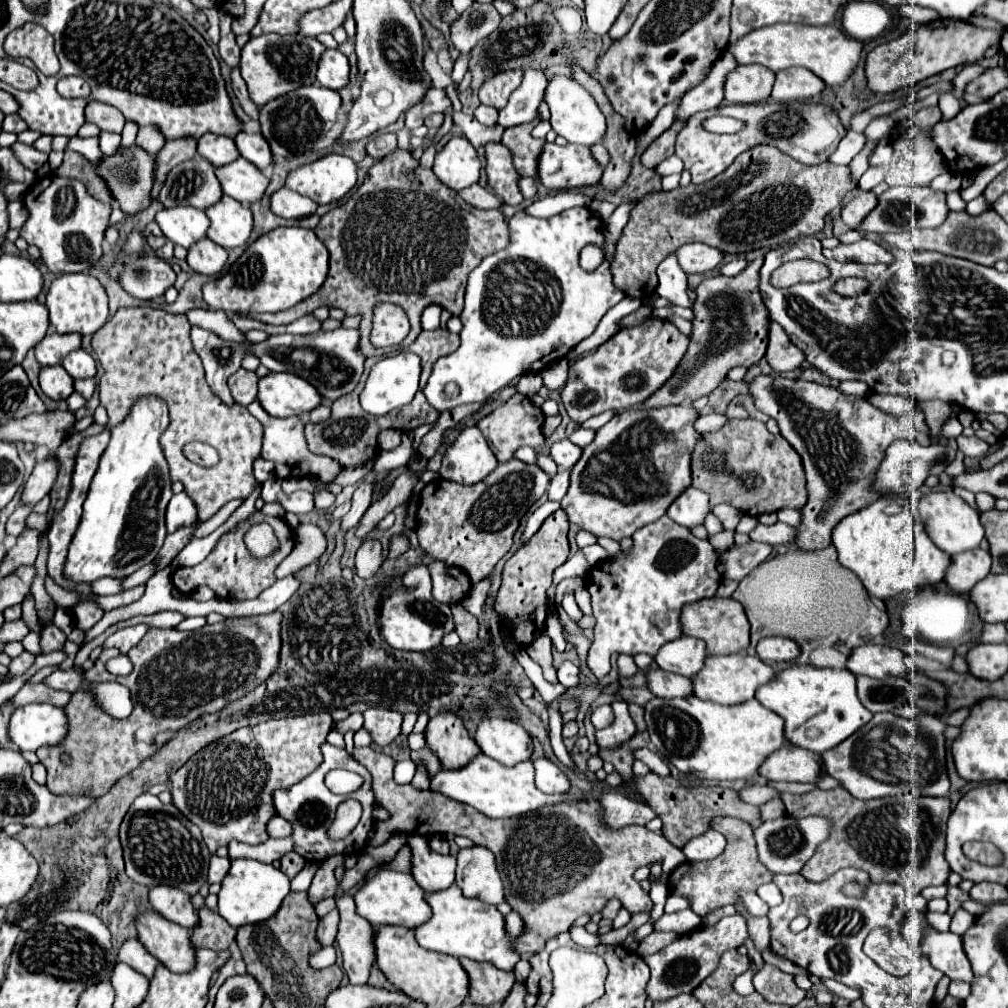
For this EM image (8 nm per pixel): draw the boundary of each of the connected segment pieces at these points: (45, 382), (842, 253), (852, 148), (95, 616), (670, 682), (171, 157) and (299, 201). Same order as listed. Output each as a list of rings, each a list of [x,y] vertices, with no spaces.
[[[61,365],[41,367],[39,385],[49,399],[67,399],[75,391],[73,379],[69,377],[69,373]]]
[[[861,239],[851,245],[839,245],[835,249],[823,249],[827,259],[835,261],[857,261],[857,263],[891,263],[893,255],[885,251],[879,243]]]
[[[847,131],[847,135],[841,139],[837,151],[827,159],[831,163],[839,163],[839,165],[849,165],[851,159],[863,149],[865,145],[865,133],[855,133],[855,131]]]
[[[85,599],[73,609],[73,615],[77,619],[77,627],[87,631],[103,617],[103,611],[99,607],[95,607],[95,601],[92,599]]]
[[[663,669],[647,671],[647,687],[655,697],[663,697],[663,699],[691,695],[691,679],[673,675]]]
[[[181,137],[181,139],[173,139],[173,141],[167,141],[165,147],[157,153],[157,173],[155,173],[155,187],[153,187],[153,199],[157,197],[159,189],[161,189],[161,183],[165,181],[167,173],[179,165],[181,161],[187,161],[192,159],[196,151],[196,141],[191,137]]]
[[[283,187],[279,191],[275,191],[269,199],[269,209],[285,219],[301,219],[307,217],[311,213],[315,213],[317,205],[307,201],[305,197],[299,197],[295,191]]]

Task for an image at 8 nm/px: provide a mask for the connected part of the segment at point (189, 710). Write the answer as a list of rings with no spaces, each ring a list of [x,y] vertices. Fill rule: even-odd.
[[[273,611],[267,615],[257,615],[251,619],[235,617],[227,619],[225,623],[205,625],[197,631],[177,631],[177,629],[149,629],[147,635],[129,649],[129,659],[133,663],[133,673],[127,677],[115,677],[105,671],[105,661],[119,655],[119,649],[103,649],[95,665],[85,671],[87,681],[117,681],[131,691],[133,699],[133,713],[127,721],[111,721],[105,713],[99,713],[95,705],[91,703],[87,693],[73,693],[69,705],[63,709],[69,721],[67,737],[53,745],[53,747],[41,747],[37,751],[39,761],[47,769],[47,787],[53,795],[89,795],[89,797],[101,797],[111,789],[115,781],[119,781],[123,775],[127,775],[139,761],[145,761],[167,737],[173,737],[179,729],[187,727],[191,721],[205,713],[215,713],[223,709],[223,705],[237,701],[237,697],[243,697],[249,693],[249,689],[255,689],[265,681],[271,673],[275,673],[275,665],[279,665],[279,619],[281,613]],[[61,755],[67,755],[71,761],[65,765],[61,761]]]

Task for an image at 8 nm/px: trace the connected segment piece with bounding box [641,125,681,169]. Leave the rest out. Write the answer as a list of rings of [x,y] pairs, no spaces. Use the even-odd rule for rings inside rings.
[[[671,125],[655,143],[651,143],[651,147],[641,155],[641,163],[647,169],[657,167],[663,159],[673,155],[673,145],[675,145],[675,137],[679,133],[681,125]]]

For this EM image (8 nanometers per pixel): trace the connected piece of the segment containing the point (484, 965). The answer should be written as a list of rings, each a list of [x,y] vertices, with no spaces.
[[[467,957],[459,959],[461,967],[469,975],[469,999],[477,1005],[497,1005],[507,997],[515,983],[515,975],[497,969],[489,961],[471,961]]]

